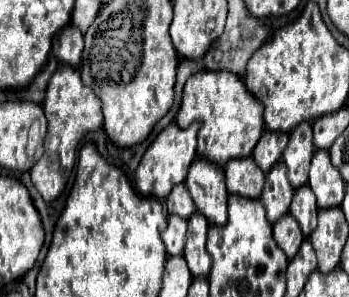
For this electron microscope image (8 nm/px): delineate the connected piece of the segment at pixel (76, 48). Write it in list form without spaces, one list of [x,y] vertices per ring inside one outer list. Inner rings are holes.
[[[68,25],[60,31],[58,41],[54,43],[54,55],[70,67],[78,67],[84,49],[84,35],[74,27]]]

